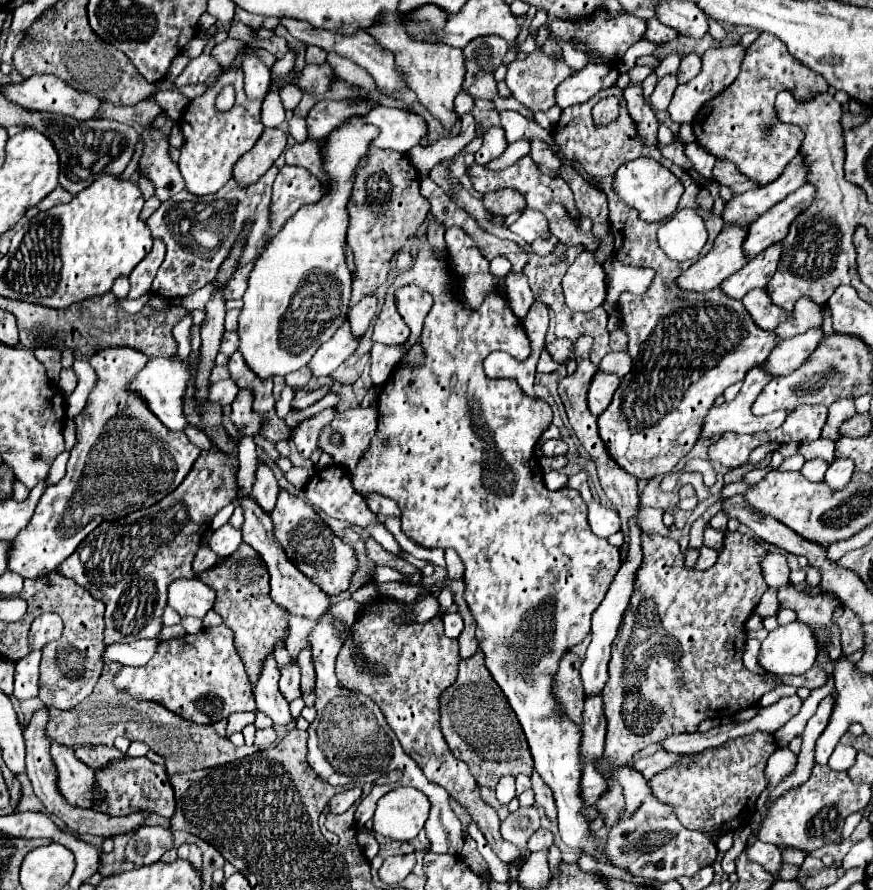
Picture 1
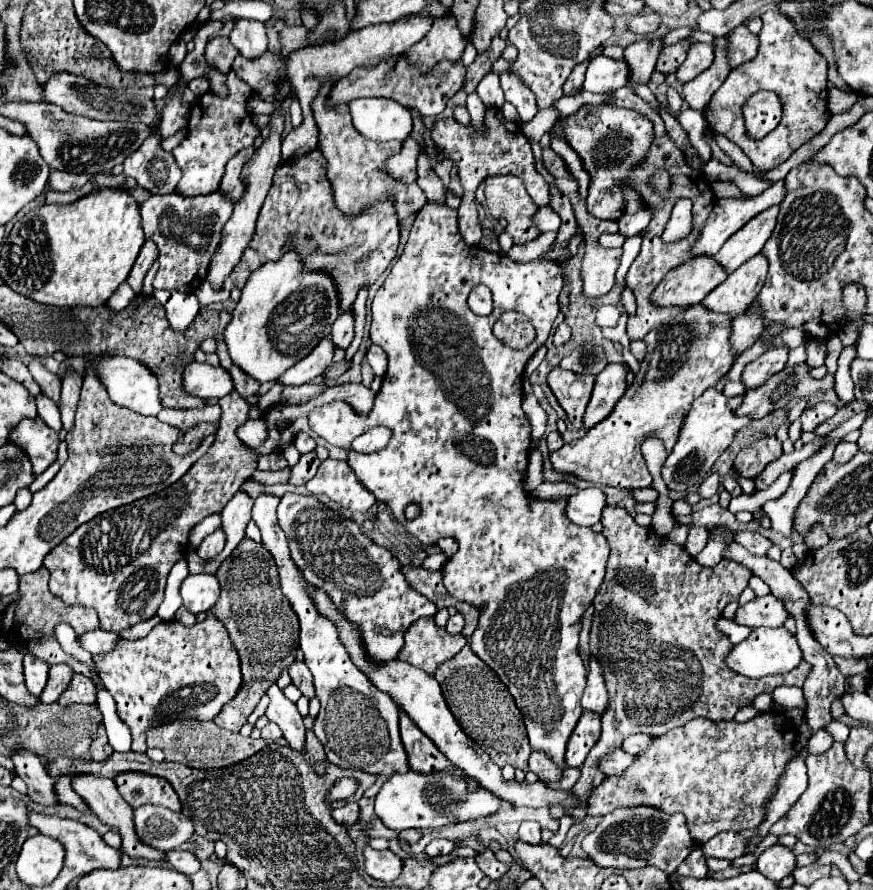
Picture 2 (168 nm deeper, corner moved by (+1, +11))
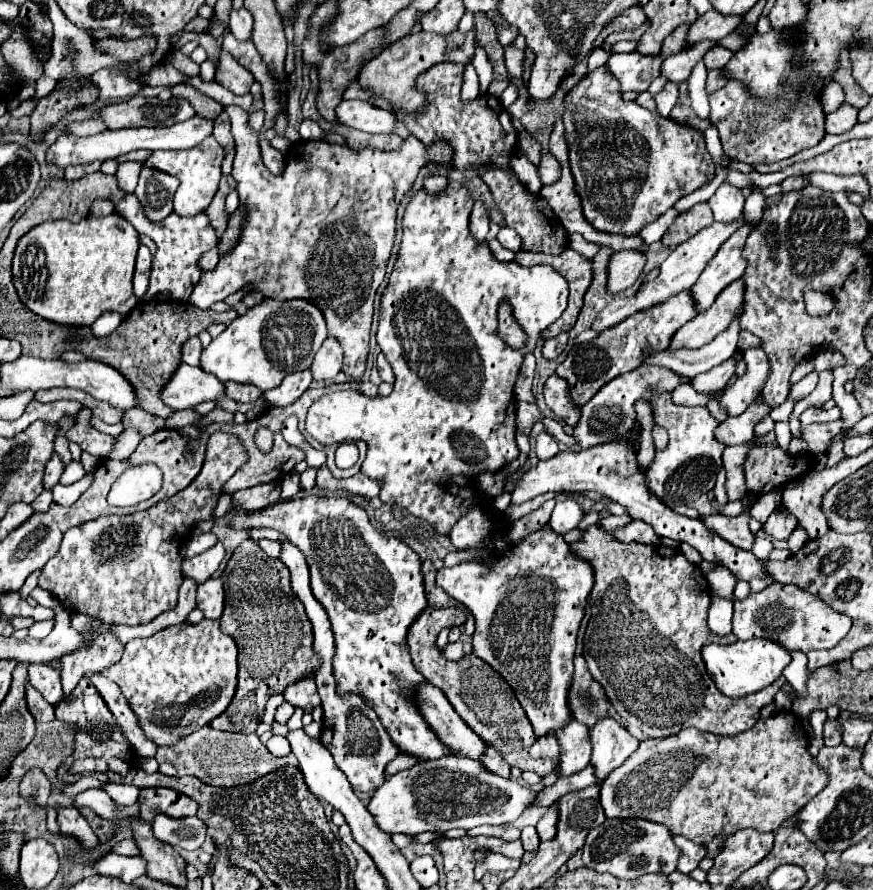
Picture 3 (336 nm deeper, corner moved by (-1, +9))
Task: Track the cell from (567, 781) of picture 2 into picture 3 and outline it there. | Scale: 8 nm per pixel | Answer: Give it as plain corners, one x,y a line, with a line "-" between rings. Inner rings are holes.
446,755
434,761
418,761
410,769
386,779
374,791
366,809
384,833
418,835
422,831
446,833
454,827
472,829
486,823
508,825
534,801
534,797
536,791
486,771
474,759

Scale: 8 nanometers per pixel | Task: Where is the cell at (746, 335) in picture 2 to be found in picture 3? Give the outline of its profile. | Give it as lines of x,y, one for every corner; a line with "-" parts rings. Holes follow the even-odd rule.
730,357
728,361
724,361
722,365
698,375
692,379
692,387
698,391
698,393
706,393
706,395
714,395
722,389
722,385
728,383
728,379
734,375
734,369
736,369
736,361
734,357

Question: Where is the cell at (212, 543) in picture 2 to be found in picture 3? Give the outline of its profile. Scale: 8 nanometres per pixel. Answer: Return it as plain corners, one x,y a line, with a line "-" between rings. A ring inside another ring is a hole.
216,543
206,553
196,555
194,559
184,559
182,561
182,577
192,579
196,585
200,585
212,577
212,573
218,569
222,559
224,559
224,547
222,547
222,543

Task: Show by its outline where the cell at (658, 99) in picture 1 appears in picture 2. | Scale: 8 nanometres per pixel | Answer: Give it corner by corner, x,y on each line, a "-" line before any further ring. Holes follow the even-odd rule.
678,41
676,45
670,45
670,47
664,47
660,51
660,59
656,63
656,69
662,71
664,75
670,75
674,73
680,63
686,59
686,51
688,51
688,41

